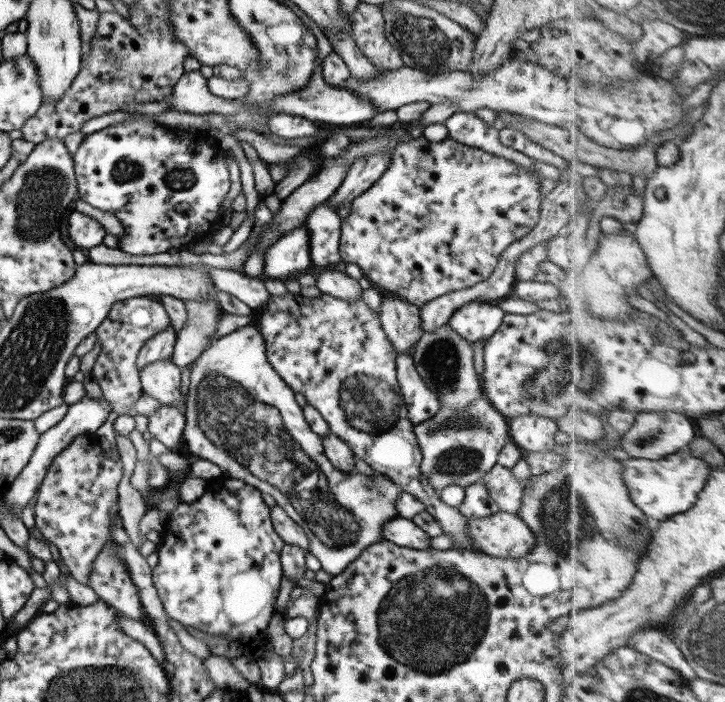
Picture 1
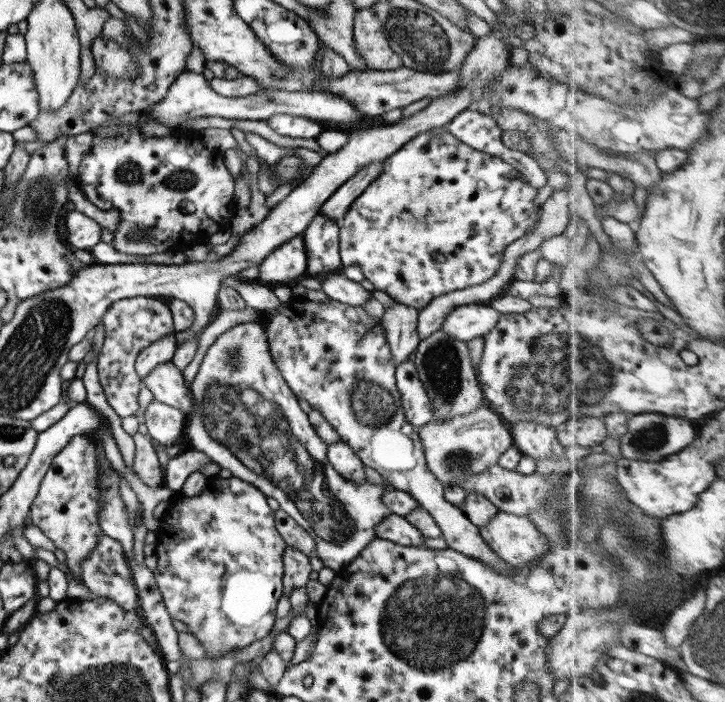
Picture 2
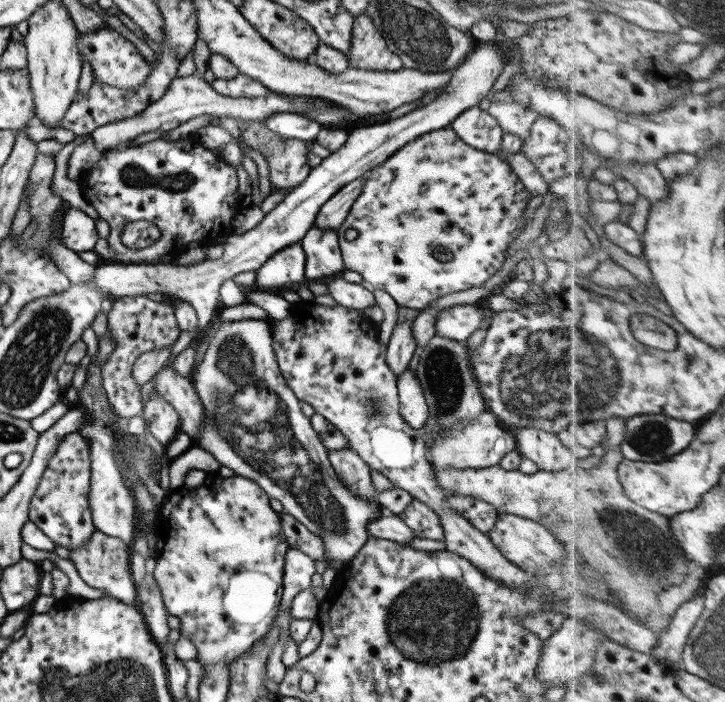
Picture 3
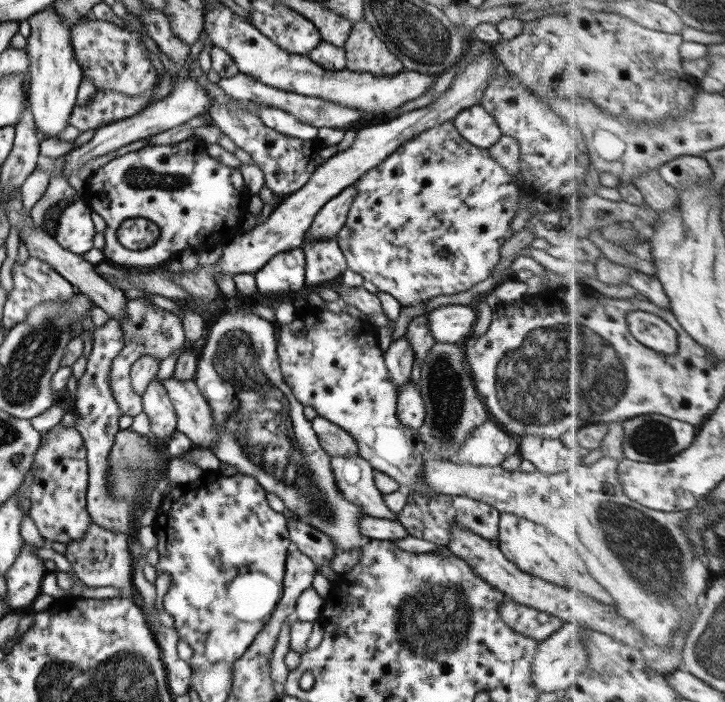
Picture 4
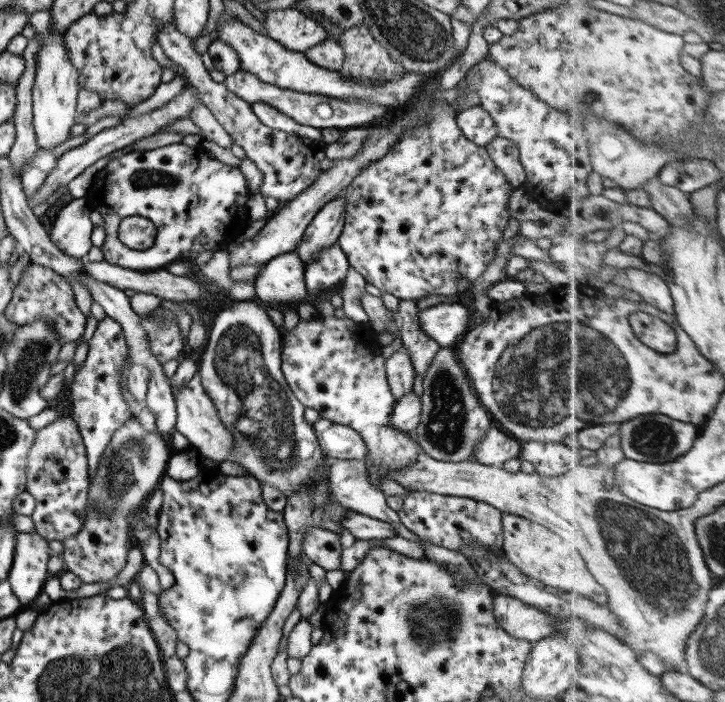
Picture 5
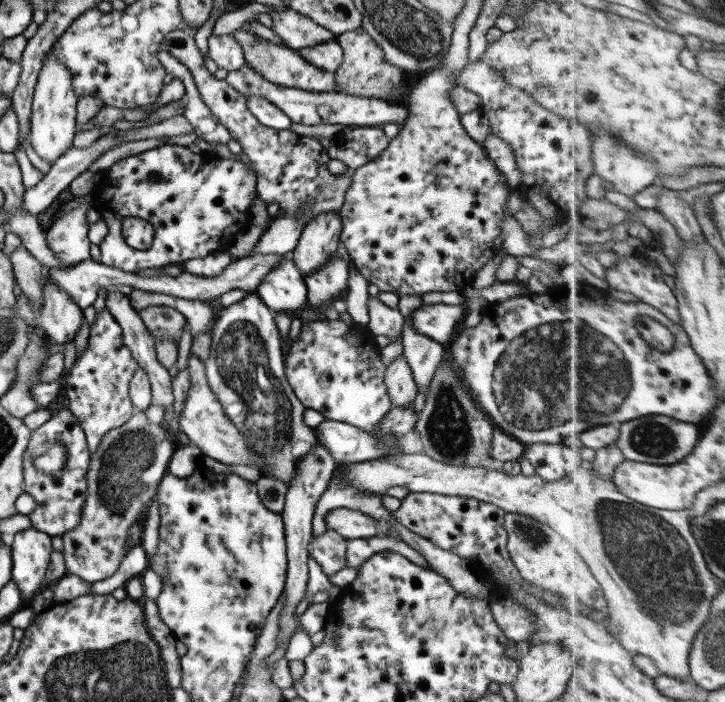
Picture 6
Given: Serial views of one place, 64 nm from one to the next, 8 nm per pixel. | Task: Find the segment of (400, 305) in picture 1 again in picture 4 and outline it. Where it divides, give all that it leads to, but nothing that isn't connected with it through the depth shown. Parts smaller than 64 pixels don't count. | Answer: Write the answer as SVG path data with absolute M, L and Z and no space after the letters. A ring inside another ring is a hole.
M405 335L399 336L395 341L390 342L384 351L384 365L395 385L399 389L405 381L409 381L409 372L413 360L411 345L407 343Z

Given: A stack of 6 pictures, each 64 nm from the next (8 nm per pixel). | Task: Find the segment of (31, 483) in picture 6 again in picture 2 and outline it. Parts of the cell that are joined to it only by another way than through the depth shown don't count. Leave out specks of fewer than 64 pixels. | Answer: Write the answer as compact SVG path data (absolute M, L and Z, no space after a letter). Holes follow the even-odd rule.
M75 434L51 460L30 506L31 523L65 555L65 565L81 576L82 563L97 547L103 532L98 524L100 490L97 480L95 444L91 436Z

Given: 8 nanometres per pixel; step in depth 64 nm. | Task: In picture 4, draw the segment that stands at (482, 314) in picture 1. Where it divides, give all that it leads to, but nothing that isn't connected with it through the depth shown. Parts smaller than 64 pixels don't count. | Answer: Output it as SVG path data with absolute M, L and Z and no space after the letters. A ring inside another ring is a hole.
M441 305L425 313L434 341L461 344L471 334L476 320L473 305Z

